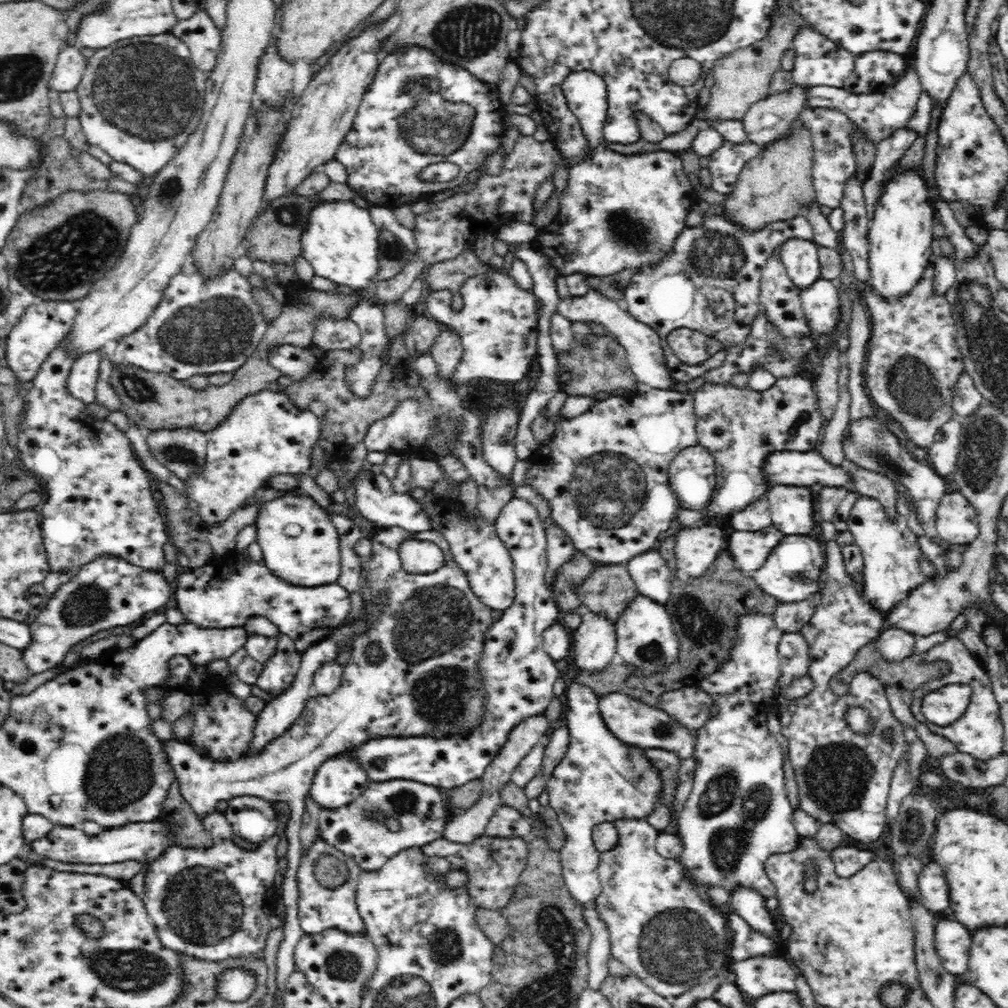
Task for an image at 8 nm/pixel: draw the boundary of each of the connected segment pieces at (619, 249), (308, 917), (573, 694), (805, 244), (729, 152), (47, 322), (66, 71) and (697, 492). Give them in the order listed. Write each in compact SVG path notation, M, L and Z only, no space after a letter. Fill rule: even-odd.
M580 71L570 74L561 87L570 110L584 124L584 136L591 139L591 155L569 168L568 183L560 197L558 215L548 227L538 230L539 236L533 241L536 249L552 258L554 251L560 254L562 260L554 260L555 269L560 274L579 272L587 277L609 278L625 269L636 272L646 264L658 264L674 248L678 231L686 226L687 213L697 200L682 169L680 152L652 150L624 154L610 150L605 141L601 141L601 128L608 106L604 77L592 71Z
M321 838L316 840L316 844L312 846L311 850L306 854L302 854L301 864L298 871L298 914L299 925L307 934L320 934L328 929L340 929L348 931L348 933L359 933L366 931L363 920L357 909L355 901L358 879L360 878L362 870L352 858L346 857L344 853L336 850L333 846L326 844ZM324 856L332 856L348 868L348 878L334 888L326 888L322 883L316 879L317 863L320 858Z
M570 681L565 694L564 708L568 722L566 728L570 730L571 746L566 759L554 770L546 790L549 790L549 805L556 811L558 822L564 829L565 842L560 852L566 888L580 903L591 904L601 893L601 878L598 874L601 853L597 850L592 838L594 828L604 822L614 823L622 820L647 822L654 812L658 812L658 808L664 806L665 778L662 771L654 765L653 760L645 754L644 749L619 740L610 731L600 712L599 698L592 690Z
M791 239L782 244L781 260L790 281L800 291L810 289L822 279L818 252L813 240Z
M724 142L714 154L710 156L708 169L711 172L711 187L724 195L733 192L733 186L740 178L740 172L745 164L762 150L762 146L748 142L748 144L733 144Z
M43 301L41 304L30 306L20 323L9 330L2 345L5 350L6 367L14 374L18 383L34 381L50 351L70 333L77 312L73 302Z
M66 45L60 50L52 71L49 87L51 91L68 92L81 83L87 59L78 46Z
M698 444L681 450L669 466L669 483L686 510L704 510L715 489L715 460Z

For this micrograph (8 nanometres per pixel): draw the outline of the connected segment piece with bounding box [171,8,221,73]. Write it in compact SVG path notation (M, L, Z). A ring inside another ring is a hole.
M199 8L186 20L179 20L171 32L188 45L196 68L209 73L216 66L221 47L221 30L206 8Z

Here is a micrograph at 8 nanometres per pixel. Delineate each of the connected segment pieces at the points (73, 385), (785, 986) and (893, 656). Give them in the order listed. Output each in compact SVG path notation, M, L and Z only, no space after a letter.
M96 351L82 353L66 380L66 392L86 405L95 400L96 384L99 376L100 356Z
M754 956L732 961L729 968L736 975L735 984L750 998L758 999L770 993L796 992L798 970L785 959L776 956Z
M887 627L884 634L873 641L873 647L880 658L888 662L902 663L913 653L914 643L915 637L911 634L898 628Z

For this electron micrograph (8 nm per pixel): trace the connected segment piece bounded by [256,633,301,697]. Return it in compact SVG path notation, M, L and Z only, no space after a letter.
M280 633L275 638L277 646L275 653L264 662L257 678L260 690L278 696L296 676L296 671L301 663L300 651L294 644L294 639Z

